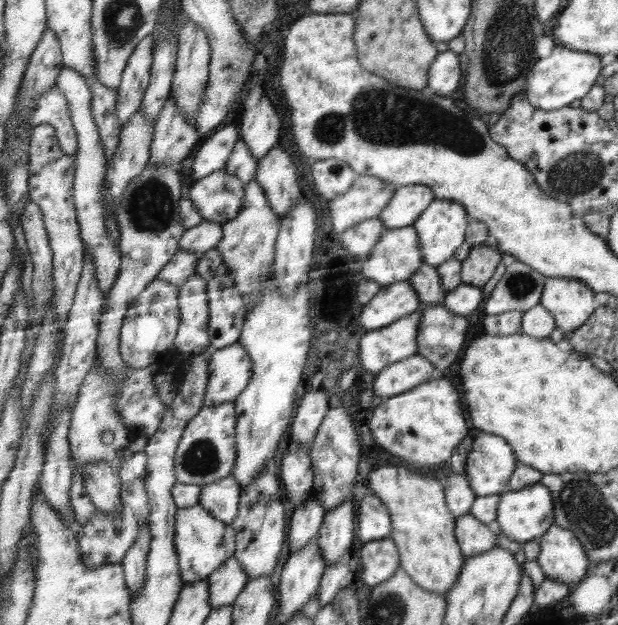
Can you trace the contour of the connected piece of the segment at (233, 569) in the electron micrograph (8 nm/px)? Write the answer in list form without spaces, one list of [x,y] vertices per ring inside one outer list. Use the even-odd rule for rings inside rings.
[[[233,556],[209,575],[207,581],[210,586],[210,605],[212,609],[218,609],[236,602],[251,580],[237,557]]]

